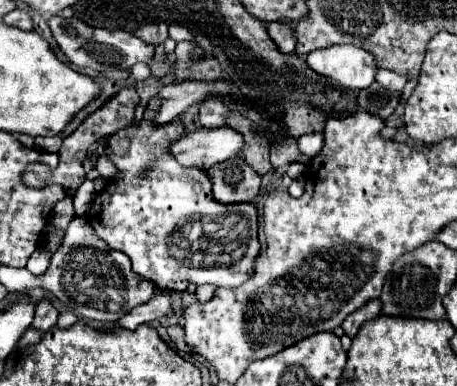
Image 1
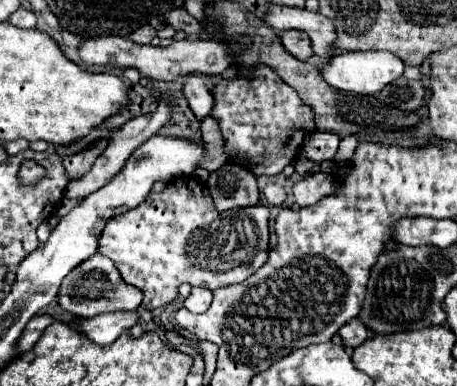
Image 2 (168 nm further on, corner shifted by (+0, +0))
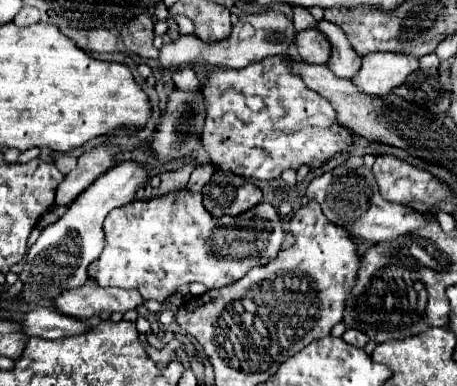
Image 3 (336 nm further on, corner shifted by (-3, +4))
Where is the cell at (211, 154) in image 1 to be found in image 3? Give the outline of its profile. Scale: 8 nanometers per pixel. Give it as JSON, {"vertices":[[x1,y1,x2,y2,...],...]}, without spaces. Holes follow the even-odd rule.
{"vertices":[[130,161,108,169,82,195,78,195,76,201,68,205,68,211,54,225,46,227,38,241,28,249,24,271,20,273,20,279,24,281,24,291,20,293,22,303,32,303,38,297,54,299,64,289,82,287,88,279,88,265,104,249,102,223,106,215,112,209,134,201,138,187,146,183,146,179,144,167]]}

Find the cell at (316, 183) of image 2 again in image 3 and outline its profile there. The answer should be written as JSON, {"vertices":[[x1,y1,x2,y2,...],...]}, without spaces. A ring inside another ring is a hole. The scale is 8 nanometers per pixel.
{"vertices":[[338,165,332,171,326,171,324,175,312,179,306,189,306,197,320,203,322,213,330,223,344,227,354,237,374,241,374,243,386,241,386,239,396,239,418,227,424,227,428,223,428,219,432,217,432,215,416,213,402,203,392,203,392,201,382,199,376,179,368,167,352,169,348,165]]}

